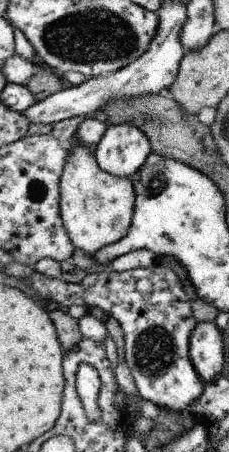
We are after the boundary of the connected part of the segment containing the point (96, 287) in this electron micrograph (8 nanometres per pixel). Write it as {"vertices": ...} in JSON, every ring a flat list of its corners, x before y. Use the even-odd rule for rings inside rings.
{"vertices":[[159,262,153,267,139,267,138,269,121,271,121,273,108,268,93,269,82,281,75,284,67,283,63,278,49,278,35,272,31,277,22,279,21,283,31,287,41,299,59,303,59,305,62,305,62,309,67,310,73,305,86,307,87,309,99,307,108,316,115,317,123,329,125,362,131,370,131,375,133,375,141,398,151,401,158,408,163,407,163,409,169,409,169,411,184,411,203,393,204,382,195,371,189,356,189,337,191,337,191,331,195,329,198,322,193,316,191,304,183,285,172,269,160,265],[137,281,147,281,149,291,139,291]]}

